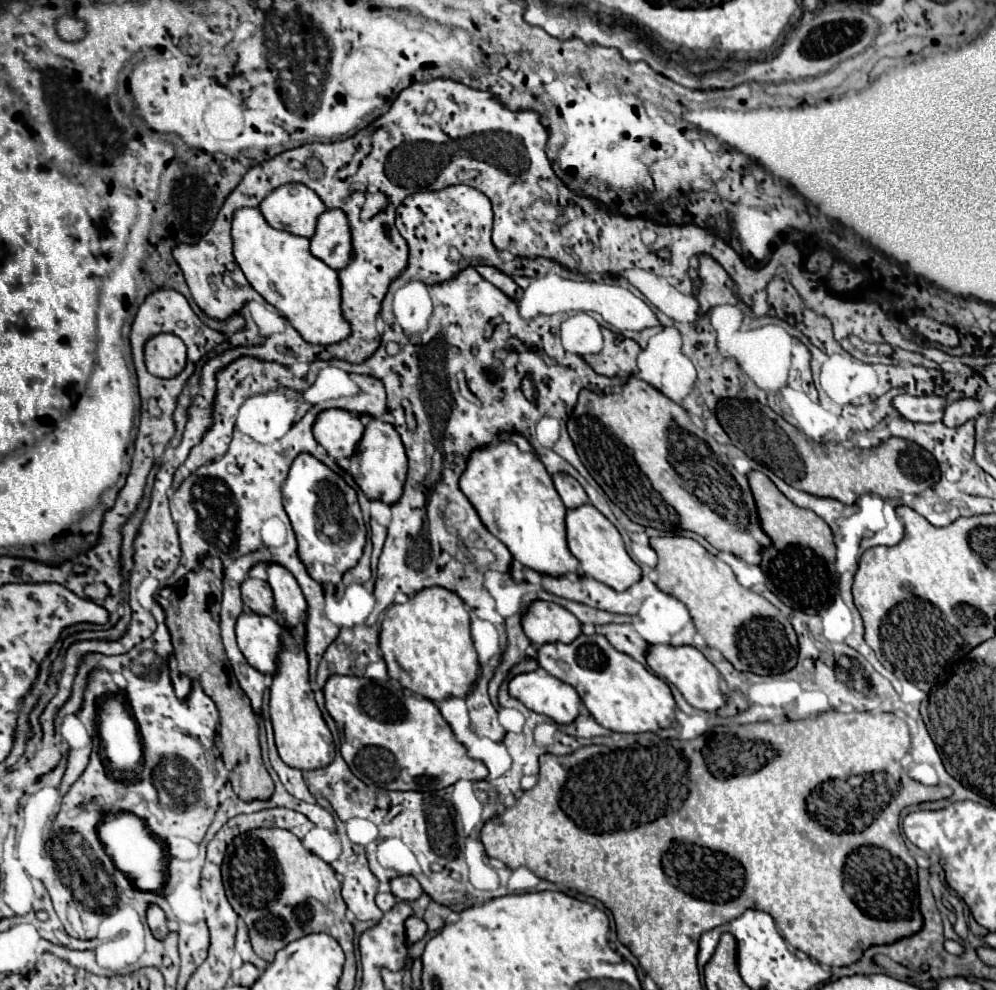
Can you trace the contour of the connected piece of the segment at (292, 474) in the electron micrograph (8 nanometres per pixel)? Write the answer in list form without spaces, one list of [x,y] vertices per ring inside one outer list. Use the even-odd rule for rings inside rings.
[[[300,454],[288,472],[282,496],[298,542],[298,556],[308,574],[320,584],[338,584],[344,572],[356,566],[366,542],[366,526],[356,492],[320,460]]]

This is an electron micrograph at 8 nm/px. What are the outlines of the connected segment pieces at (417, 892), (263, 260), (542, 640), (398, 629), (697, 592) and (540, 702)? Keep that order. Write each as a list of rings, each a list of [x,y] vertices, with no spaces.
[[[398,876],[392,880],[392,894],[402,902],[412,902],[422,896],[422,886],[414,876]]]
[[[240,208],[234,214],[232,220],[232,240],[234,240],[234,256],[240,264],[244,276],[252,284],[252,288],[270,302],[298,332],[300,336],[310,344],[336,344],[350,336],[350,324],[342,316],[342,298],[340,298],[340,286],[338,286],[338,272],[330,266],[326,266],[320,258],[314,258],[310,254],[310,240],[290,234],[286,230],[272,228],[262,212],[258,208]]]
[[[536,600],[528,608],[528,612],[522,618],[522,626],[524,634],[530,638],[534,646],[556,644],[556,642],[570,644],[582,632],[580,630],[582,624],[572,612],[554,602],[542,602],[542,600]]]
[[[424,588],[406,604],[386,610],[380,634],[380,650],[390,678],[428,700],[466,698],[478,678],[478,654],[470,638],[470,616],[464,600],[452,590]]]
[[[652,538],[650,546],[658,554],[656,586],[686,604],[698,634],[710,648],[720,650],[736,670],[768,676],[796,666],[798,640],[790,620],[766,598],[744,588],[726,562],[690,538]]]
[[[542,668],[512,678],[510,696],[518,698],[532,712],[548,716],[556,724],[566,726],[580,716],[582,700],[578,692]]]

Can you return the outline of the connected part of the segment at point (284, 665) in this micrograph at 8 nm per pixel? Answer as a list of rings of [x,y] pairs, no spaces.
[[[284,632],[282,634],[282,652],[278,656],[278,672],[274,676],[274,684],[270,688],[270,720],[272,720],[272,728],[274,728],[274,740],[276,740],[276,748],[278,748],[278,754],[282,758],[284,764],[292,766],[292,768],[298,768],[298,770],[316,770],[316,768],[322,768],[322,766],[328,766],[332,760],[334,760],[334,740],[332,740],[332,734],[326,726],[326,720],[322,716],[322,712],[318,710],[316,706],[316,700],[314,700],[314,694],[312,694],[312,688],[310,688],[310,682],[308,682],[308,658],[306,658],[306,652],[294,652],[294,644],[300,642],[304,644],[302,640],[296,640],[296,636],[292,632]]]

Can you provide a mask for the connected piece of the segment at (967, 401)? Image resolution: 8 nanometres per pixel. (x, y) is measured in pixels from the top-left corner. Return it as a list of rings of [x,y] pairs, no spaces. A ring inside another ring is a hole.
[[[964,398],[964,400],[956,400],[946,406],[942,422],[954,428],[954,426],[962,426],[968,420],[974,420],[978,414],[980,414],[980,404],[972,398]]]

